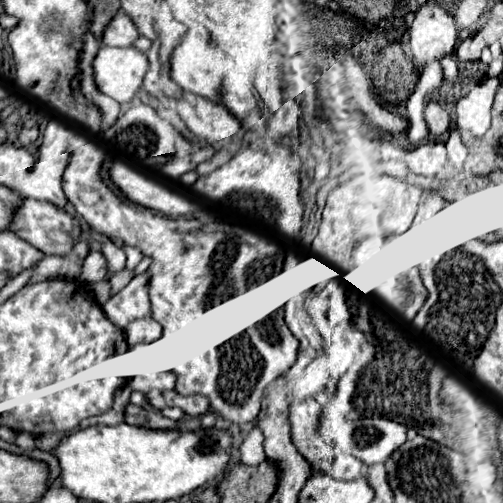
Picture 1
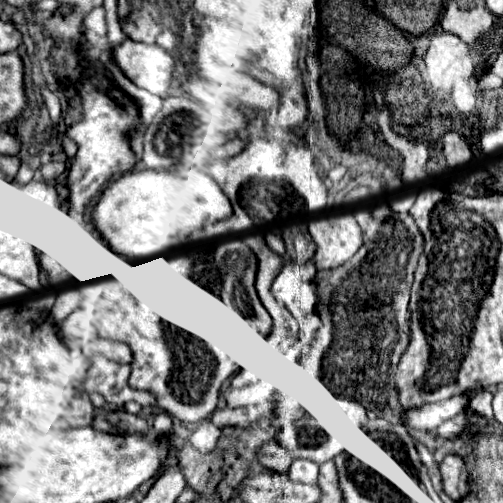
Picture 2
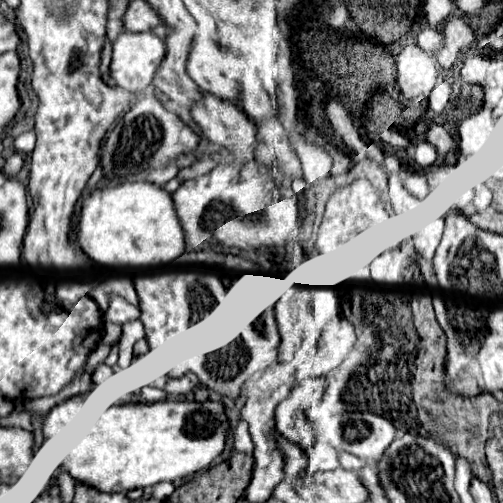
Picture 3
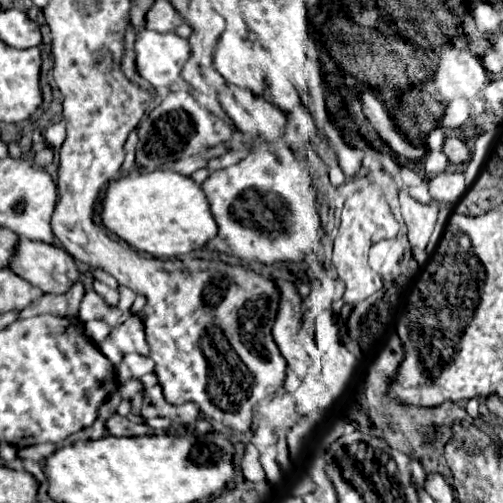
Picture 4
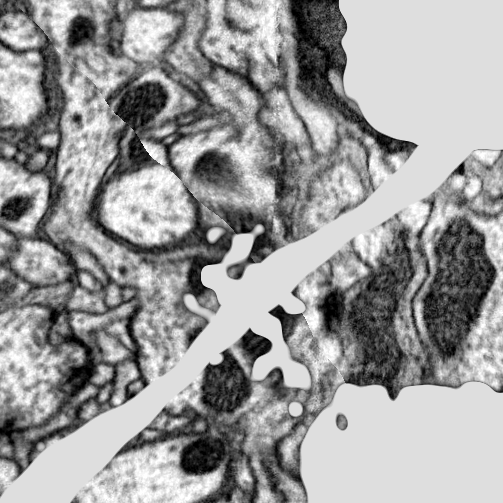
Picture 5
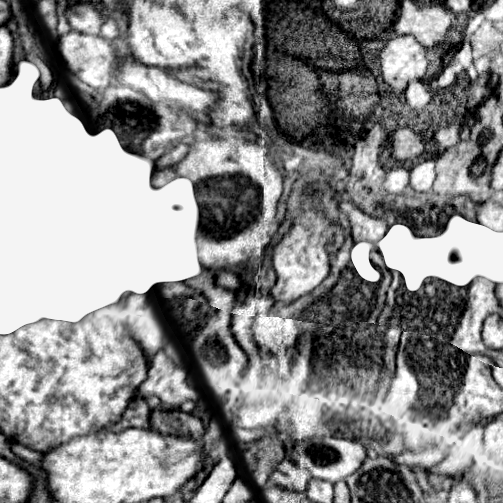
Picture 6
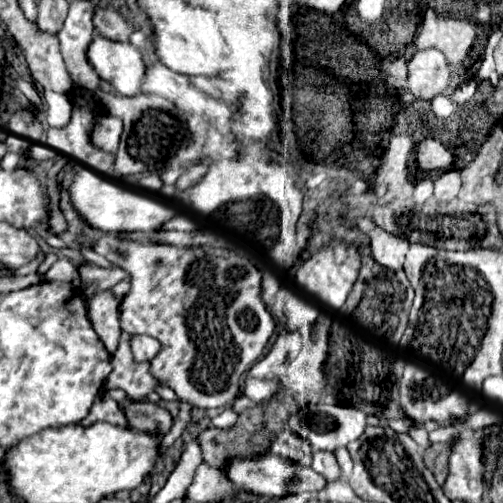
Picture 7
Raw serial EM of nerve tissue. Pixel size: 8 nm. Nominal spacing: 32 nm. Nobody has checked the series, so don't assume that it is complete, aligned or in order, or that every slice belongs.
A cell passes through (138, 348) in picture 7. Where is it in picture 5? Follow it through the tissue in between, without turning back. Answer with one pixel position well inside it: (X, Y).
(113, 351)

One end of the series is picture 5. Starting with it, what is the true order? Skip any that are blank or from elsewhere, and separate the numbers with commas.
5, 3, 4, 1, 2, 6, 7

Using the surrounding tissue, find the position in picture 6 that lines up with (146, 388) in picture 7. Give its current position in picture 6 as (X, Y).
(182, 397)

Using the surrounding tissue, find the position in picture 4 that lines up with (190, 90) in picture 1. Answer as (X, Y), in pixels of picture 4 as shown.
(227, 78)

